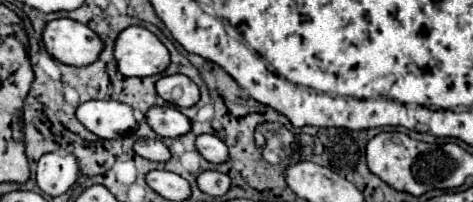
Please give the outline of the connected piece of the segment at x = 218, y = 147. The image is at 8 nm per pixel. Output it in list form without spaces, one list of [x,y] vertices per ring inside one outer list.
[[[200,134],[200,136],[196,138],[196,150],[198,150],[208,162],[214,162],[214,164],[220,164],[220,162],[224,162],[224,160],[228,158],[228,148],[226,148],[226,144],[224,144],[220,138],[212,136],[212,134]]]

